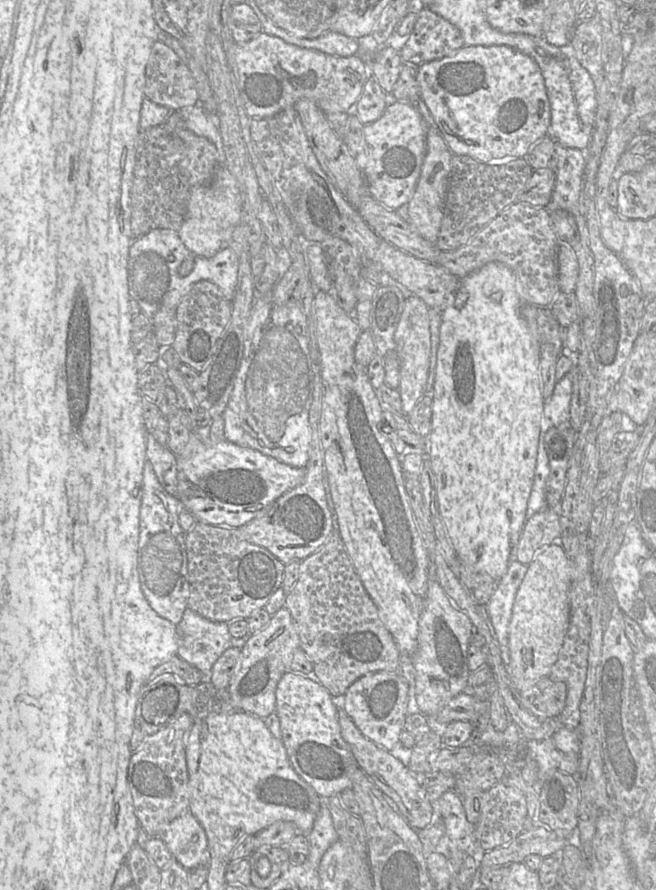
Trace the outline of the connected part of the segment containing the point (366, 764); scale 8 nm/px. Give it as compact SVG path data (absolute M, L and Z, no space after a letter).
M338 704L338 720L342 738L349 745L358 766L372 782L399 807L402 816L415 830L425 829L431 822L433 808L424 789L418 782L418 774L404 766L396 757L365 737L347 713Z

